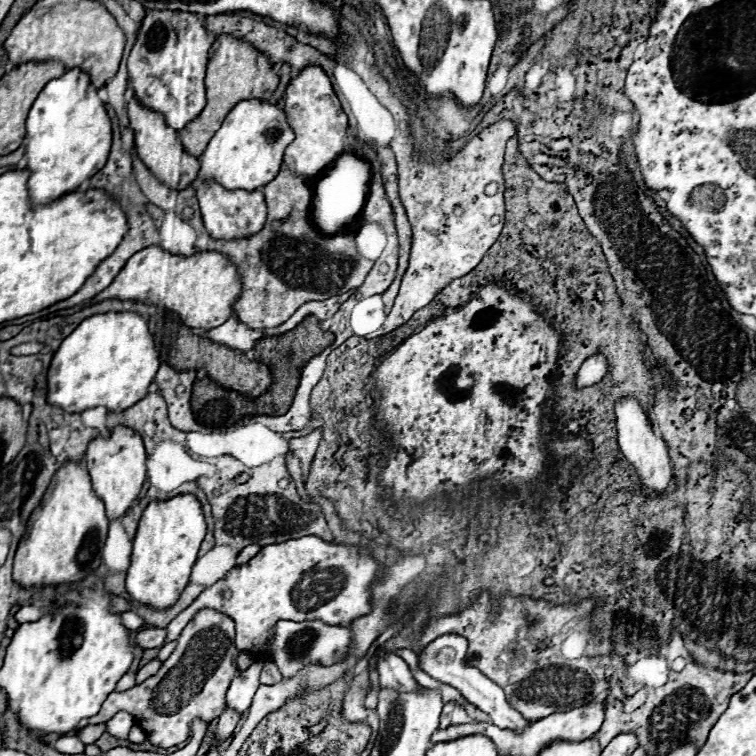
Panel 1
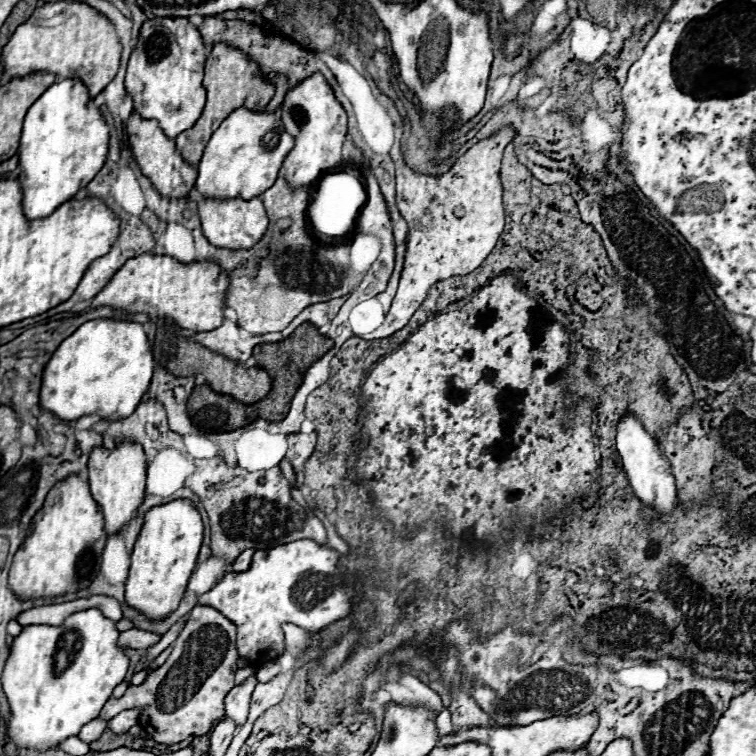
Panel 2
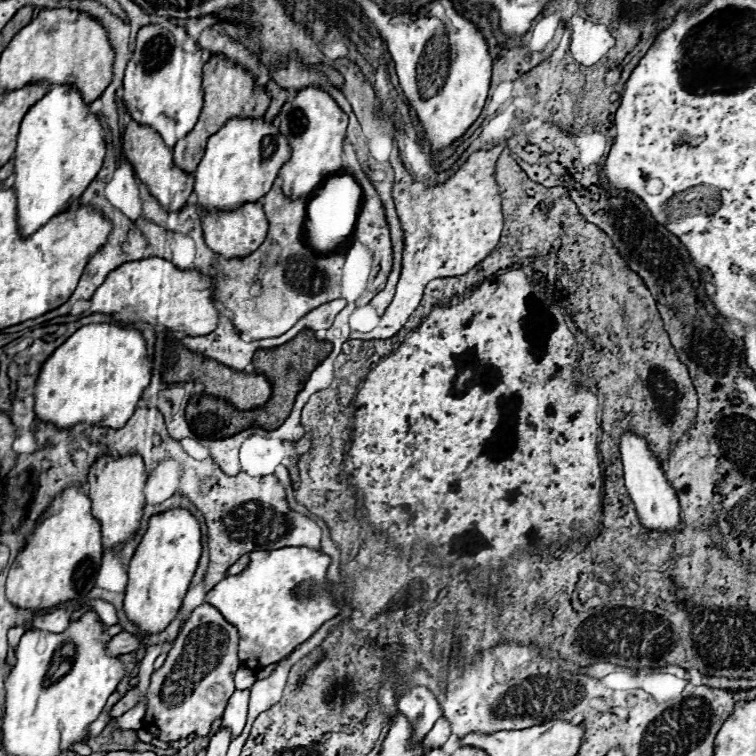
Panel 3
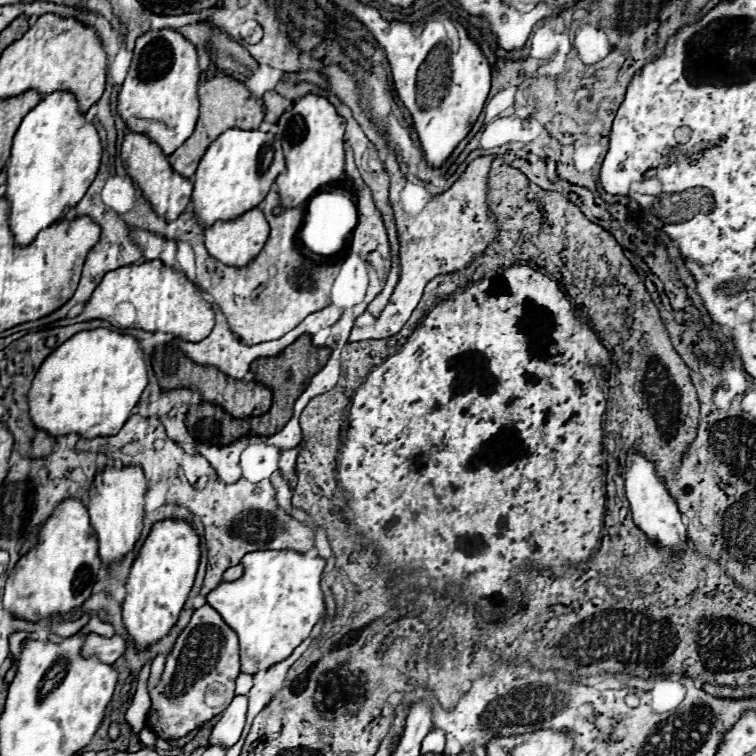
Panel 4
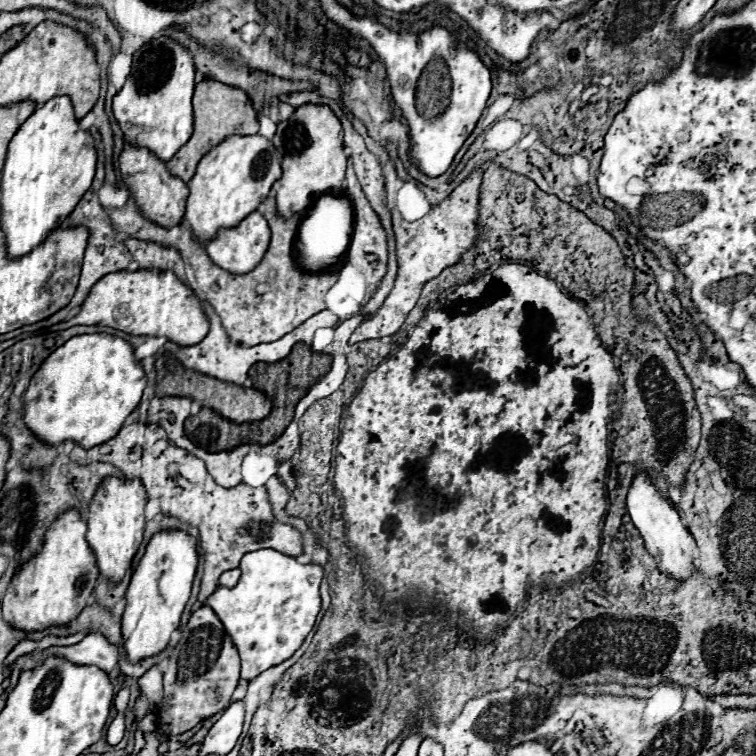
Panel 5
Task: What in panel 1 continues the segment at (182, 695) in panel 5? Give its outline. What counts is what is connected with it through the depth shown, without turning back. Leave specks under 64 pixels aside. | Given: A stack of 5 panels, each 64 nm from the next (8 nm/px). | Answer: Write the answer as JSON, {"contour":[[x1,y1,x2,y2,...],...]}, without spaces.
{"contour":[[202,608,182,630,176,650,170,654,170,658,160,666,160,670,154,676,126,692,112,692,102,704,102,710,90,720,88,718,82,720,78,728,108,722,116,712,126,710,140,722,140,728,146,732,146,738,154,746,160,748,176,746,188,738,192,720,200,718,206,724,210,724,214,718,220,716,220,712,224,710,226,690,232,682,232,676,238,670,236,668,238,654,240,652,234,646,232,620,220,612]]}

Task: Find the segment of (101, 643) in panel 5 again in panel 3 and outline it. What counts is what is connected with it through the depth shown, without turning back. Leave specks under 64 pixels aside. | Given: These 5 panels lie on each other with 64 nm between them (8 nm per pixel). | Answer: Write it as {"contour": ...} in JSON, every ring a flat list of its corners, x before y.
{"contour":[[120,632,120,634,112,636,112,640,108,640,106,652,108,652,108,656,120,656,120,654,134,652,142,644,144,644,144,640,140,636,128,634,128,632]]}

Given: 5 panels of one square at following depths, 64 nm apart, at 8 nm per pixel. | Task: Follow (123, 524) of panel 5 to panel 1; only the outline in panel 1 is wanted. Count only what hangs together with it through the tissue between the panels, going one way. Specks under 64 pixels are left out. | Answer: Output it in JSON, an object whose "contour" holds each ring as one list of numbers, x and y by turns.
{"contour":[[118,426,112,430,108,440,98,436,96,440,88,444,86,466,92,478,92,488,106,506,108,520,112,522,112,520,120,520,122,516,126,516,126,512,134,506,142,490,142,484,146,480,146,450,144,450,142,438,130,428]]}

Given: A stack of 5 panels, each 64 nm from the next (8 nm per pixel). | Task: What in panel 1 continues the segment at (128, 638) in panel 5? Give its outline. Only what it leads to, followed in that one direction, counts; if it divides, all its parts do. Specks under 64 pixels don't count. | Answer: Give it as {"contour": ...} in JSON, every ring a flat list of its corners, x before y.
{"contour":[[192,494,150,502,138,524,132,564,126,576,126,592,130,594,130,598,150,608,170,608,172,604,176,604,180,592,188,584,190,570,196,562,204,534,206,520,202,514,202,506]]}

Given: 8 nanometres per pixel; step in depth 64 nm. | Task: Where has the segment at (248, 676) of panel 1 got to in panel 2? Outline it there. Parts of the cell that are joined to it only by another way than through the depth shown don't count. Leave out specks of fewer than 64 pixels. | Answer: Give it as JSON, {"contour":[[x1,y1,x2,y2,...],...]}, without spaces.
{"contour":[[252,676,246,680,244,686,234,686,226,696,226,716,236,724,236,728,240,728,240,724,244,724,244,720,248,716,250,696,252,696,256,684,258,684,258,680,256,680,256,676]]}

